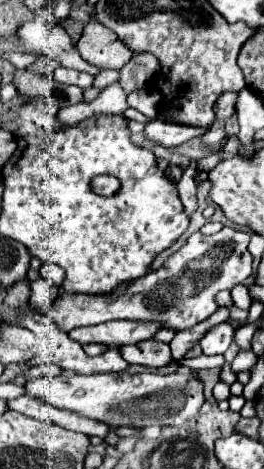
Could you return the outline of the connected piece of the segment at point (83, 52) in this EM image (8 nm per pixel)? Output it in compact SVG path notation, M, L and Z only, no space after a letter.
M90 21L84 27L76 49L84 61L98 69L120 69L132 57L128 47L118 41L118 37L110 29L96 25L96 21Z

